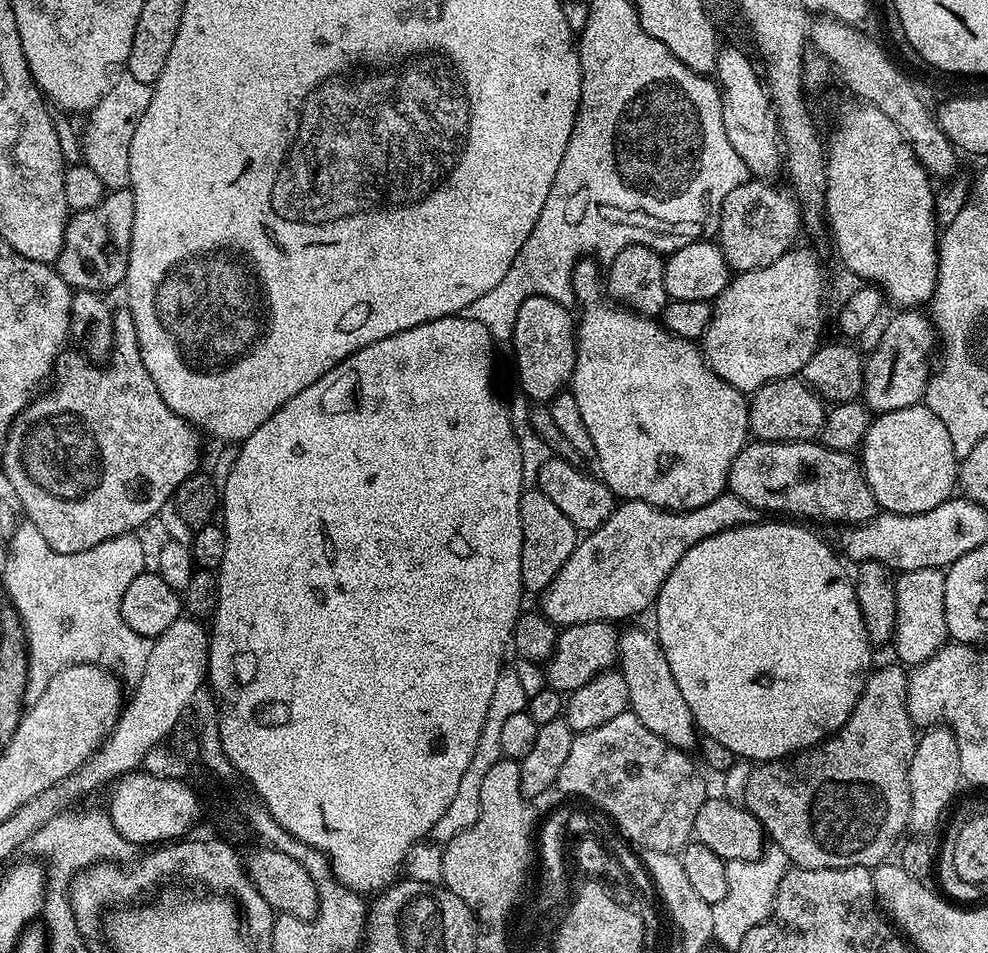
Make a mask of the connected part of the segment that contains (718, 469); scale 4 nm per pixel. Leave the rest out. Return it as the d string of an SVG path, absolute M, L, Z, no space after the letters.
M581 258L572 272L575 299L592 305L578 320L576 361L570 385L574 402L578 402L578 414L582 414L582 422L586 422L590 438L594 438L594 460L600 463L599 475L621 501L641 500L655 508L677 512L706 506L706 502L714 502L714 498L726 491L730 466L749 443L749 397L714 374L703 351L693 341L671 332L659 319L642 316L615 303L596 304L600 288L602 292L599 266L595 259Z

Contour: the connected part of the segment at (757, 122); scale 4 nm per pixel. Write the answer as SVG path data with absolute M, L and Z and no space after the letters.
M724 46L716 55L714 79L721 90L723 125L730 146L734 147L755 179L773 179L772 176L782 168L782 148L776 112L772 108L771 97L763 84L761 73L742 49Z

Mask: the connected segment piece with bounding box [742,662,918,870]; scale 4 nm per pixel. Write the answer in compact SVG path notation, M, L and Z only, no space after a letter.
M891 663L881 668L879 665L869 675L850 718L846 718L844 725L828 739L783 760L757 763L749 771L742 803L754 814L754 818L758 818L767 839L780 848L782 854L786 854L789 865L810 870L850 866L873 869L877 864L885 863L891 852L893 855L894 849L909 831L912 799L908 775L918 728L908 717L906 707L908 672L899 663Z

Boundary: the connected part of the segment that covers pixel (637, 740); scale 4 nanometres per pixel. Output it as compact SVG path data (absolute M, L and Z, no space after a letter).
M629 710L618 714L618 718L610 718L610 722L602 722L602 726L594 730L573 735L570 755L562 765L556 784L569 797L578 791L600 801L603 805L601 813L608 808L620 820L619 833L629 845L641 844L641 849L649 852L676 854L693 839L694 817L706 798L704 780L688 756L691 755L685 749L667 744L654 734L654 730L646 730L646 726L642 726L640 719Z

